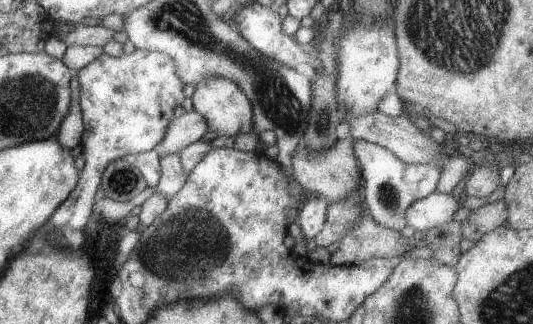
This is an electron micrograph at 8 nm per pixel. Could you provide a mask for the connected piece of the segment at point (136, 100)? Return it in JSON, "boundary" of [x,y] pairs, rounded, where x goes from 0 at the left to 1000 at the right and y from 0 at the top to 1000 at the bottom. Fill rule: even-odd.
{"boundary":[[[253,154],[251,160],[231,164],[229,173],[210,176],[193,167],[163,198],[159,210],[146,216],[144,250],[148,253],[150,327],[159,386],[159,407],[152,426],[150,481],[159,494],[156,525],[148,528],[148,562],[137,583],[137,593],[114,623],[107,648],[92,667],[81,710],[141,710],[159,716],[161,691],[174,660],[174,630],[178,630],[178,599],[188,580],[191,537],[201,509],[214,494],[231,491],[238,475],[261,475],[293,460],[295,444],[306,432],[321,370],[325,370],[326,343],[332,327],[340,327],[347,309],[343,290],[345,259],[332,228],[328,188],[317,179],[313,167],[300,160],[272,160],[272,154]]]}

